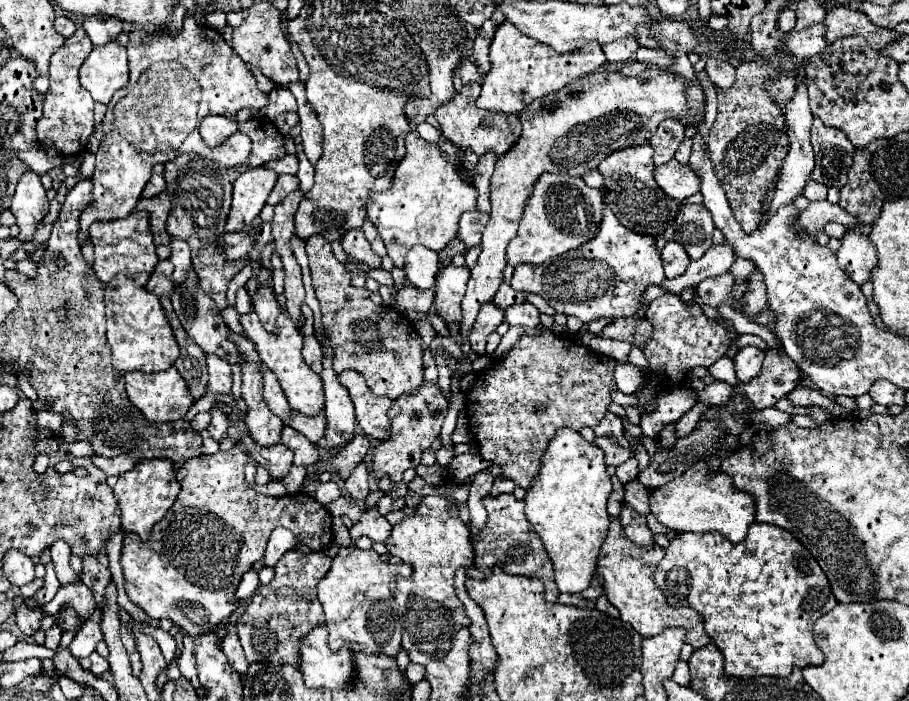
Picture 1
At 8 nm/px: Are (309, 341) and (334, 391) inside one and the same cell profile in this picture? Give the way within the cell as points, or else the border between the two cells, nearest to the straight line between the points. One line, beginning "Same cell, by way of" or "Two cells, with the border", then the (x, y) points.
Two cells, with the border (320, 339), (324, 347), (323, 369), (321, 369), (320, 375)

